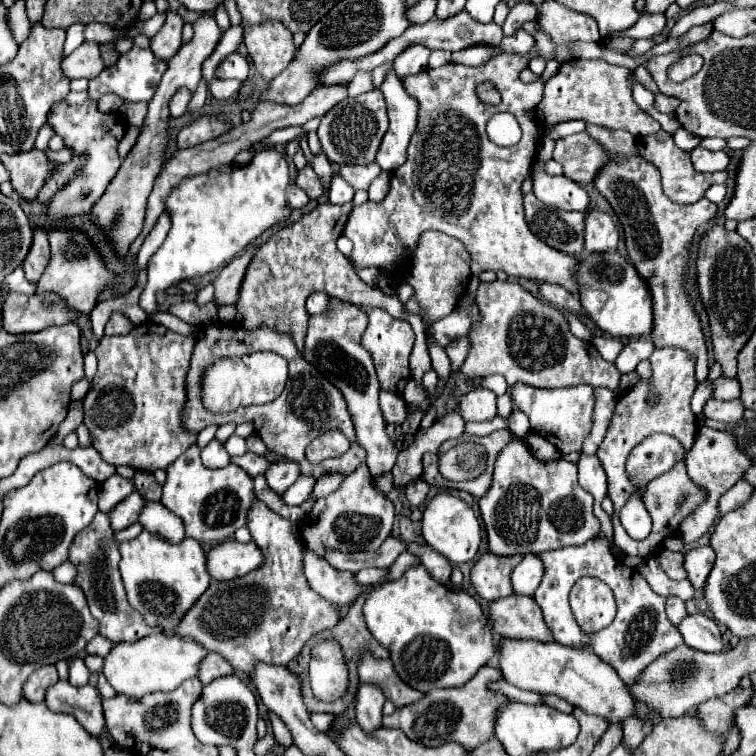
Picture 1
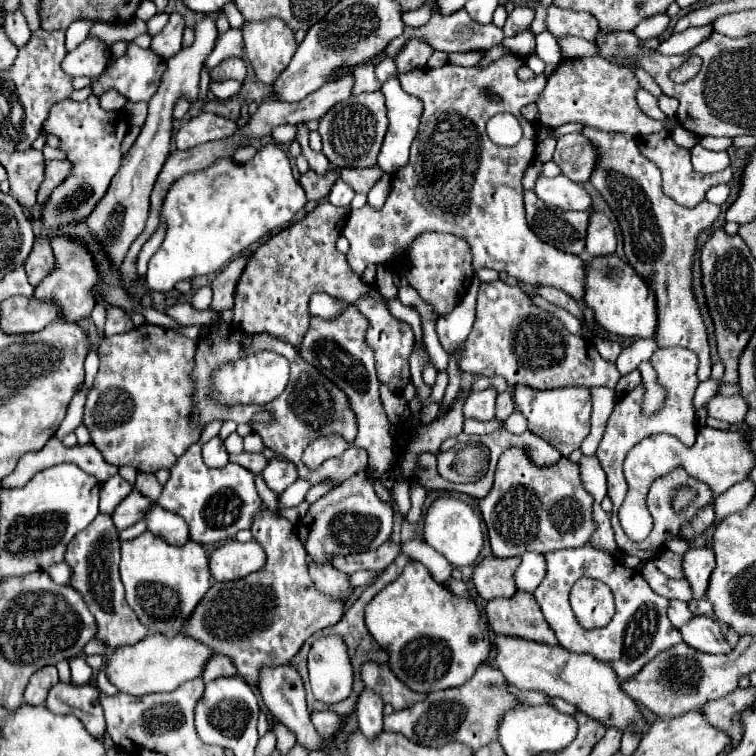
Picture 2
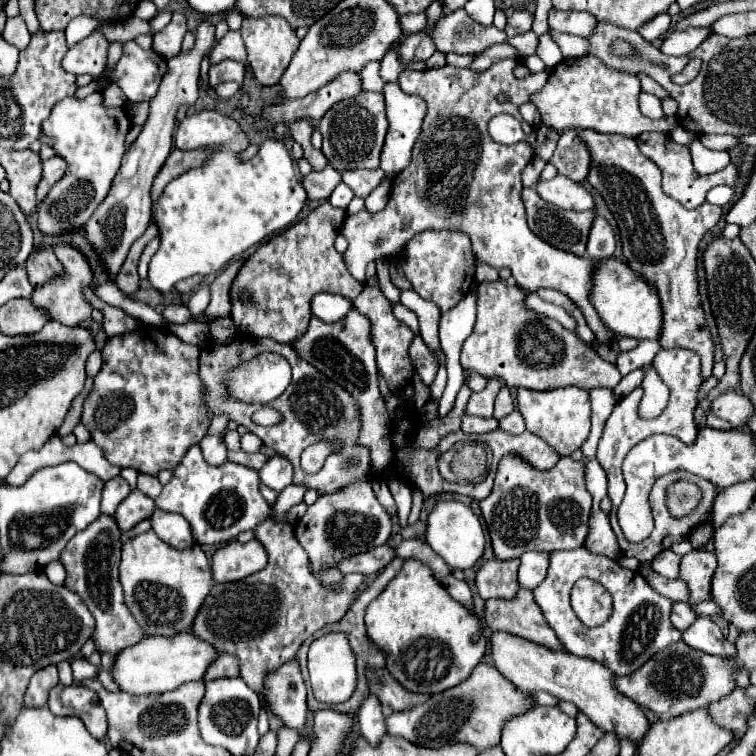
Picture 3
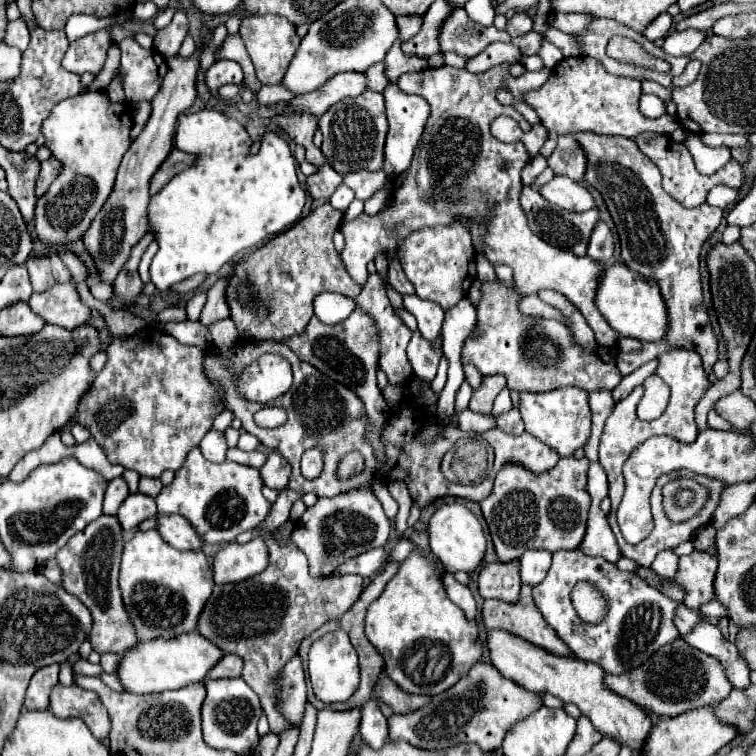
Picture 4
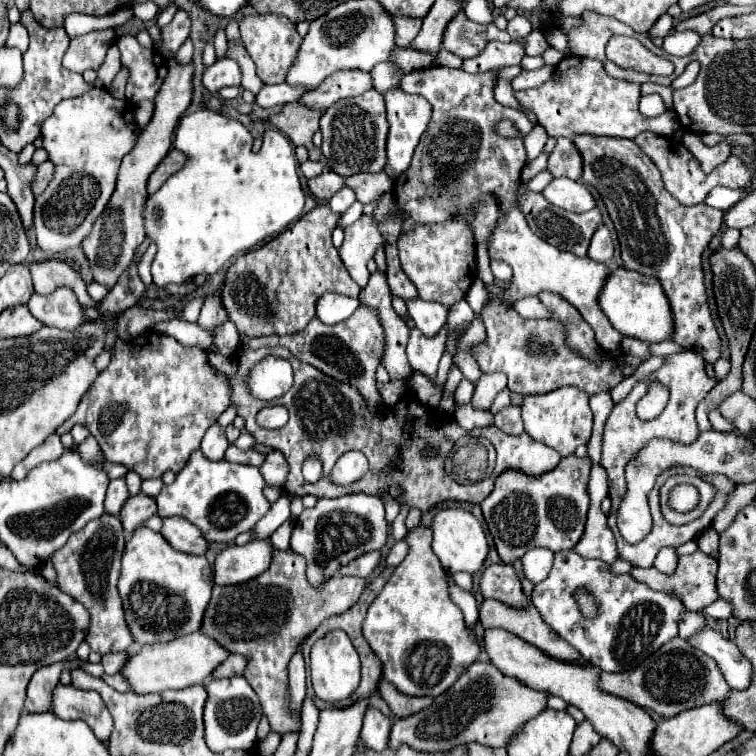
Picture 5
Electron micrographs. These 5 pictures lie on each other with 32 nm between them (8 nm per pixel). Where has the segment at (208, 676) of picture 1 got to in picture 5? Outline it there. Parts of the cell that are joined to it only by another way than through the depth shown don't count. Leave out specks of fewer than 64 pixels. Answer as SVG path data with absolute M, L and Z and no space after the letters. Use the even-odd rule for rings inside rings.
M232 654L228 656L228 662L222 664L220 670L216 670L216 674L212 674L214 678L228 678L228 676L236 676L236 674L242 674L246 670L246 656L242 654Z

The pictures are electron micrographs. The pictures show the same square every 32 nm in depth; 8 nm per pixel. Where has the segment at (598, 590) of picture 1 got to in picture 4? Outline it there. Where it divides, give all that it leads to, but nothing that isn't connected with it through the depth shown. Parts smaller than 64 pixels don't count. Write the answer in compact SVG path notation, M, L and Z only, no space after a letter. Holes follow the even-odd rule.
M578 584L572 590L572 602L582 620L596 622L600 616L604 616L604 600L600 600L600 596L596 596L588 584Z

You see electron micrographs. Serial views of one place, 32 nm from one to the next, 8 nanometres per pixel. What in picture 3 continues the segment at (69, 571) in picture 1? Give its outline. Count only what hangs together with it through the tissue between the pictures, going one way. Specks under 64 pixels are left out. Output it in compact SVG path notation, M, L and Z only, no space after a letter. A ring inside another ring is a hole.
M50 562L48 568L44 568L44 574L54 582L54 584L64 584L64 566L60 562Z

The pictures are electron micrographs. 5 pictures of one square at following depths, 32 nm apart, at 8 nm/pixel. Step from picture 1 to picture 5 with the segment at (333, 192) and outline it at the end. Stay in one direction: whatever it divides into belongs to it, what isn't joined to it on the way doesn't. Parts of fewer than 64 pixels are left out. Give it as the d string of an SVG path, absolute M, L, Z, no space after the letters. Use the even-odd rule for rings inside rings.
M344 186L340 192L336 192L332 198L330 198L330 202L328 202L328 206L332 208L332 212L338 212L338 214L344 214L352 204L354 204L354 200L356 200L356 196L354 196L354 192L352 192L352 188L348 188L348 186Z

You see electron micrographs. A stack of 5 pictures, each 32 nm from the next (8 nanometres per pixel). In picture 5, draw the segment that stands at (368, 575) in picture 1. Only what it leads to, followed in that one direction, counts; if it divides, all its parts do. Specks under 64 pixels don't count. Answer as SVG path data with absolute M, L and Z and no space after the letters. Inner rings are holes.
M274 550L272 568L248 584L214 586L208 612L204 614L202 632L230 652L250 658L244 676L258 694L272 730L300 732L300 714L292 712L288 706L288 662L296 652L296 646L328 616L346 612L352 604L356 604L364 588L364 578L340 574L336 574L336 582L326 582L320 590L312 588L304 580L304 558L296 556L292 550Z

